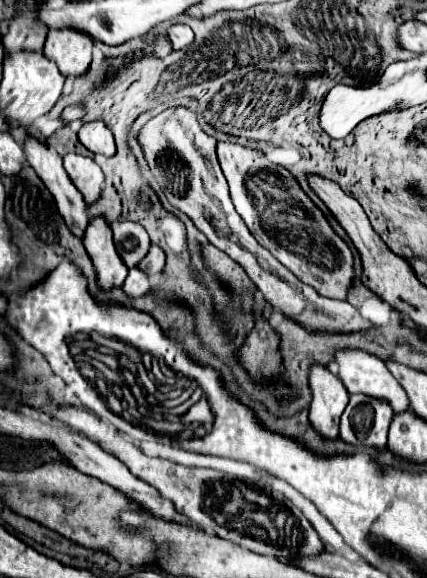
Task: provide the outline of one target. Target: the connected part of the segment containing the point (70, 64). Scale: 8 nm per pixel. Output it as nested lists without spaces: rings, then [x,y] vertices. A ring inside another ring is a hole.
[[[55,28],[55,32],[47,34],[43,48],[63,76],[83,74],[91,64],[91,50],[91,36],[87,32],[75,32],[75,28]]]

